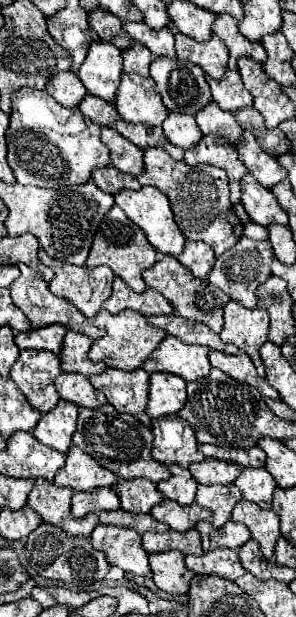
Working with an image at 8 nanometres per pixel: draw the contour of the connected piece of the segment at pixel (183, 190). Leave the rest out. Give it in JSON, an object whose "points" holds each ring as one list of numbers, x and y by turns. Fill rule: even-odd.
{"points":[[147,147,143,151,143,161,145,171,135,179,139,179,141,185,157,187,161,193,169,197,175,223,187,239,207,243,217,257,239,241,239,237,243,235,243,225,239,217,233,213,229,201,227,173,223,169,217,169,213,165,191,167,185,161,175,161,171,155,167,155,167,151,159,147]]}

